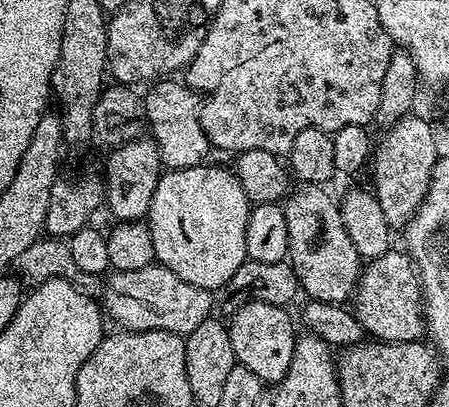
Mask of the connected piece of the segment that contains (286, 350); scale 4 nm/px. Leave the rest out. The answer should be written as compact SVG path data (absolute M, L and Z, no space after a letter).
M250 301L230 314L231 321L229 320L227 330L233 343L236 362L253 371L265 383L279 382L289 371L289 363L293 363L297 330L287 312L282 305Z

